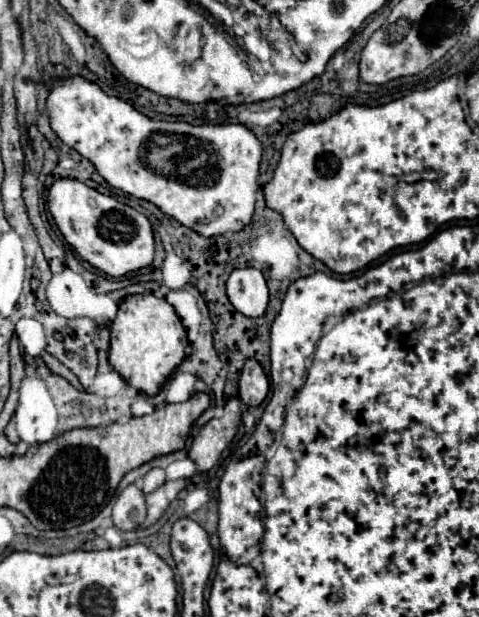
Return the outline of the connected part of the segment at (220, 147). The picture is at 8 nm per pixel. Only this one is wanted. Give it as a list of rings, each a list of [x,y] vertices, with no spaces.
[[[80,76],[56,80],[52,84],[48,96],[48,116],[58,138],[88,158],[108,184],[124,190],[126,194],[152,202],[164,214],[176,218],[180,224],[192,228],[200,236],[240,232],[250,224],[258,192],[262,144],[246,126],[192,126],[188,122],[156,122],[134,110],[128,102],[106,96],[94,82]]]

